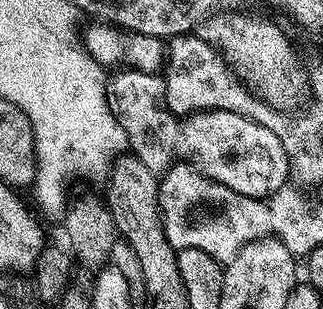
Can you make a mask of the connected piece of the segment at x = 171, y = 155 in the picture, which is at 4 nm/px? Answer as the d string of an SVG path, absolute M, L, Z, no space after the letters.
M119 70L114 74L116 76L112 75L107 82L107 109L115 115L121 130L125 130L130 155L145 162L145 166L149 166L151 172L162 174L177 159L190 164L198 172L203 172L210 180L229 186L235 192L251 190L255 184L253 192L259 198L271 196L286 185L289 174L287 148L281 142L281 138L273 134L273 130L241 113L208 110L194 113L186 118L178 118L161 103L160 97L165 92L162 75L132 70Z

